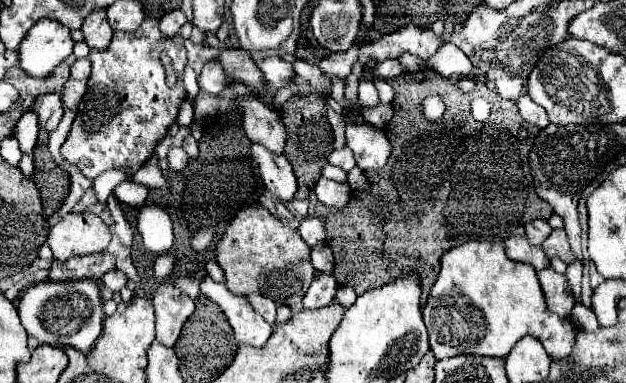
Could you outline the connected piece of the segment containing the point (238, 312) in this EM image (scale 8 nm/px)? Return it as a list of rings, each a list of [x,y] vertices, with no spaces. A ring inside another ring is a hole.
[[[208,276],[200,282],[200,292],[222,308],[222,312],[226,314],[234,330],[236,344],[248,344],[254,348],[262,348],[268,342],[272,334],[272,326],[266,324],[266,320],[258,316],[258,312],[254,312],[254,308],[246,302],[244,296],[232,294],[226,288],[226,284],[216,284]]]

